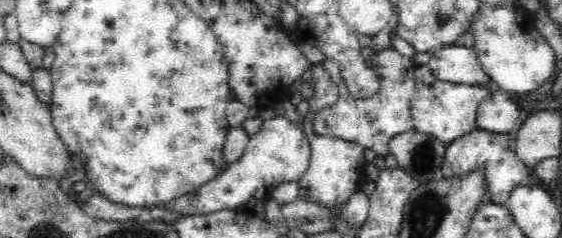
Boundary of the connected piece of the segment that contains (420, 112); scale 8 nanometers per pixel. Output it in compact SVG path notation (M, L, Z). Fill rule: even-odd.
M416 65L415 89L410 103L413 129L423 134L431 134L447 145L478 129L477 107L489 94L488 85L456 85L439 81L428 65Z

